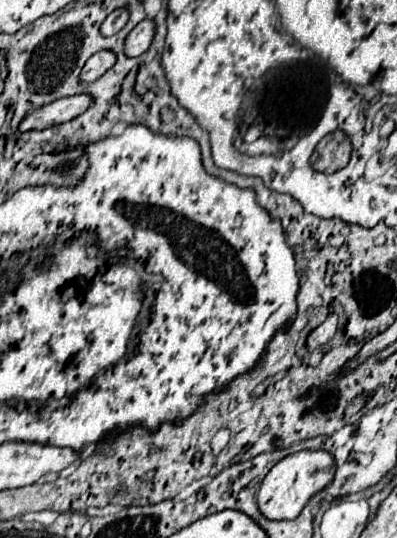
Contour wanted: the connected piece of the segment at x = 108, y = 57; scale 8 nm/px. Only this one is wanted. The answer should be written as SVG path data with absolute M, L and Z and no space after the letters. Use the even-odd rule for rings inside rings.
M104 49L104 51L94 53L94 55L86 61L86 65L84 65L82 73L80 73L80 81L86 81L86 83L96 81L96 79L102 77L114 63L116 63L116 53L114 53L112 49Z

